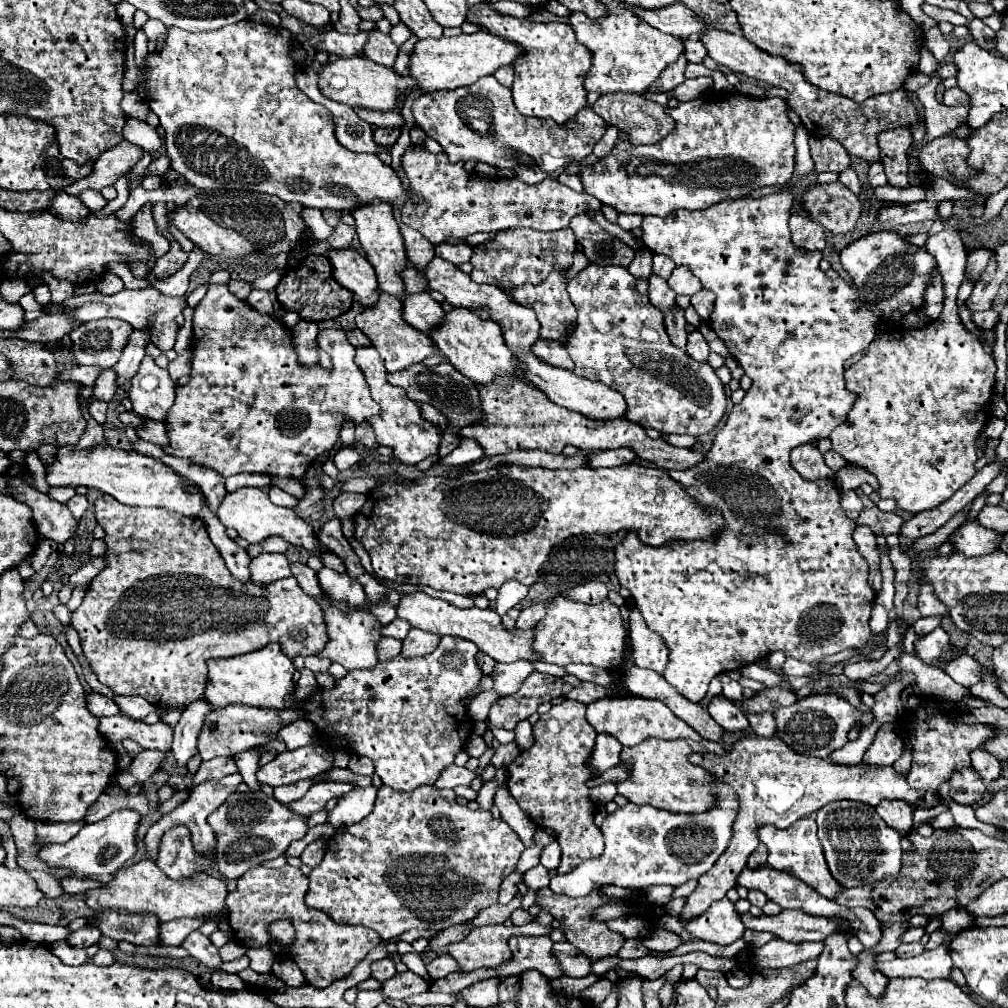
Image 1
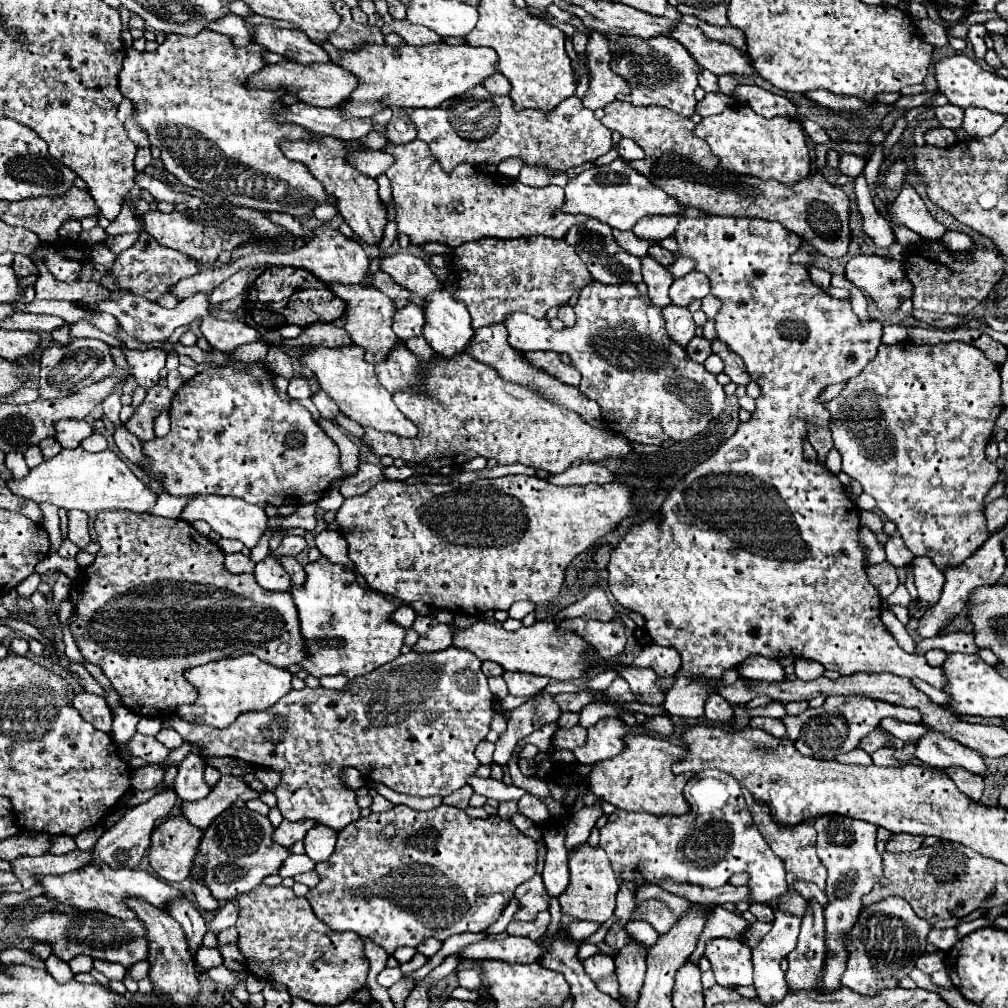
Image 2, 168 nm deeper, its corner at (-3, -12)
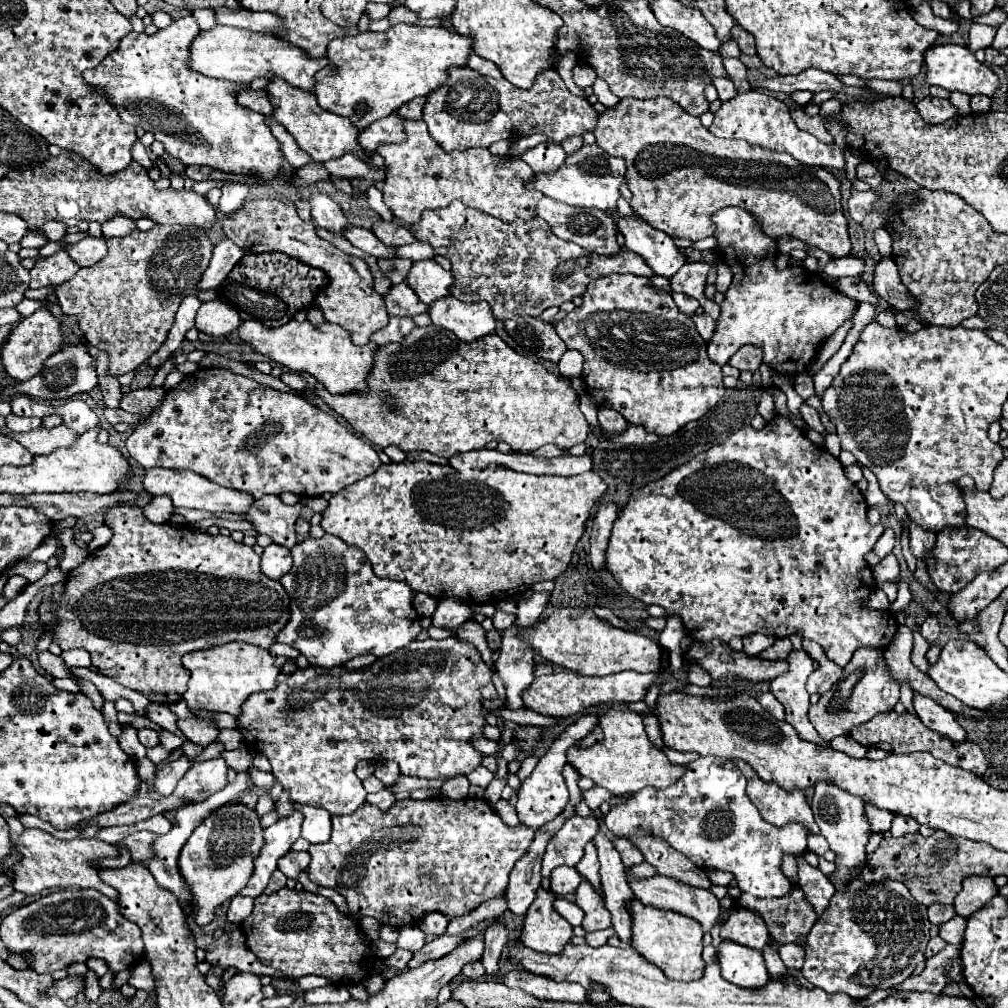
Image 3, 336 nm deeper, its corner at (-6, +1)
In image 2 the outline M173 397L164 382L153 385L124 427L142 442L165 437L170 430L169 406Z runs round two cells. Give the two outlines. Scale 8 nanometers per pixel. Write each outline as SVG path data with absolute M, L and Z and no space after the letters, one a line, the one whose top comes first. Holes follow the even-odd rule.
M164 382L153 385L147 390L145 399L139 404L137 411L129 417L124 427L142 442L150 441L154 438L155 418L158 418L163 409L169 408L173 397L174 394Z
M165 408L159 413L154 421L154 438L162 438L170 430L169 408Z

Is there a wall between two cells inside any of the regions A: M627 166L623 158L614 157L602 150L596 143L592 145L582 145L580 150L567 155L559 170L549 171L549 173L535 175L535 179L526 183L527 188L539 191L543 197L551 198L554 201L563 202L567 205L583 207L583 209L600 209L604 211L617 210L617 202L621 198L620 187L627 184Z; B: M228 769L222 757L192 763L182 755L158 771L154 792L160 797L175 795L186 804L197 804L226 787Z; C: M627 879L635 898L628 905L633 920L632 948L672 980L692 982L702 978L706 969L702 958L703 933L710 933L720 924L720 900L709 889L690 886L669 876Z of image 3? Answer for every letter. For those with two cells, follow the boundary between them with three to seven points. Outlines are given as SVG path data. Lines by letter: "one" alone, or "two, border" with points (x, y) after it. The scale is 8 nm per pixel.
A: one
B: two, border (193, 763), (178, 780), (172, 792), (173, 794)
C: two, border (635, 899), (646, 905), (673, 910), (692, 917), (699, 924), (703, 932)

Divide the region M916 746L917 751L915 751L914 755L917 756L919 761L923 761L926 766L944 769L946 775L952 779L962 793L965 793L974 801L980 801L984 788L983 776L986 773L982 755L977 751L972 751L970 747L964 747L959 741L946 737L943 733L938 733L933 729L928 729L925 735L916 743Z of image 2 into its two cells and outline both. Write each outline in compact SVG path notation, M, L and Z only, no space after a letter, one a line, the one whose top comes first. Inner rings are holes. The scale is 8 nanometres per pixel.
M928 729L916 746L917 751L914 755L926 766L937 767L941 770L945 770L946 767L958 766L977 775L984 776L986 773L982 755L933 729Z
M958 766L946 767L945 773L962 793L965 793L974 801L980 801L984 788L983 776L970 773L963 769L963 767Z

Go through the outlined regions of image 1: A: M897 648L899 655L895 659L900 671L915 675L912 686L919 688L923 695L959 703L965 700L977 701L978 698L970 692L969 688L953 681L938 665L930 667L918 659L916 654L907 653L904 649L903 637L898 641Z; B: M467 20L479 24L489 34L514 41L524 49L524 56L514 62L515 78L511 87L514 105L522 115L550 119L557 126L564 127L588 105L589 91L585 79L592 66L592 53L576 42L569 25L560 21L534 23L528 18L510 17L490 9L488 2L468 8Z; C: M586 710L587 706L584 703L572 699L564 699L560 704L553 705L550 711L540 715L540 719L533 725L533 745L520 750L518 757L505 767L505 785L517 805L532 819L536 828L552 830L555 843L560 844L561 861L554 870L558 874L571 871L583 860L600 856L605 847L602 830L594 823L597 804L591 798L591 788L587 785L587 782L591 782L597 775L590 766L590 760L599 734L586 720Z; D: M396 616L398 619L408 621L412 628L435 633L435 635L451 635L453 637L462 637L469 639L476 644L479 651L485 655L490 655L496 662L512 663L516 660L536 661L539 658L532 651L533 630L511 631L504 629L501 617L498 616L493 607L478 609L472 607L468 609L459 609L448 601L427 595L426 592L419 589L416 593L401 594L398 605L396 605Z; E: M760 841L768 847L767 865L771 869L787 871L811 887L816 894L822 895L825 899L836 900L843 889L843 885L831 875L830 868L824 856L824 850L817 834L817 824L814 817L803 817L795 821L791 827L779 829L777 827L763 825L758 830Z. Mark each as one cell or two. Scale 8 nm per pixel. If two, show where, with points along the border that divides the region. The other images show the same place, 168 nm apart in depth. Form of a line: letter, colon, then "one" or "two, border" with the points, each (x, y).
A: one
B: one
C: one
D: one
E: one

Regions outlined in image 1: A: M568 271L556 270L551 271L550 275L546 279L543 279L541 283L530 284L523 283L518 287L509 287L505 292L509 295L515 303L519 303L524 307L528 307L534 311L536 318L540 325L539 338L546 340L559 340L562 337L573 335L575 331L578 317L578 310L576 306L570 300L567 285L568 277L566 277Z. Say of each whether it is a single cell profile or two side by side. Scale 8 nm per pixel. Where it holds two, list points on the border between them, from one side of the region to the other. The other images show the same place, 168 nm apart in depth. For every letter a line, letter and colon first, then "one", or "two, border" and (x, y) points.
A: one

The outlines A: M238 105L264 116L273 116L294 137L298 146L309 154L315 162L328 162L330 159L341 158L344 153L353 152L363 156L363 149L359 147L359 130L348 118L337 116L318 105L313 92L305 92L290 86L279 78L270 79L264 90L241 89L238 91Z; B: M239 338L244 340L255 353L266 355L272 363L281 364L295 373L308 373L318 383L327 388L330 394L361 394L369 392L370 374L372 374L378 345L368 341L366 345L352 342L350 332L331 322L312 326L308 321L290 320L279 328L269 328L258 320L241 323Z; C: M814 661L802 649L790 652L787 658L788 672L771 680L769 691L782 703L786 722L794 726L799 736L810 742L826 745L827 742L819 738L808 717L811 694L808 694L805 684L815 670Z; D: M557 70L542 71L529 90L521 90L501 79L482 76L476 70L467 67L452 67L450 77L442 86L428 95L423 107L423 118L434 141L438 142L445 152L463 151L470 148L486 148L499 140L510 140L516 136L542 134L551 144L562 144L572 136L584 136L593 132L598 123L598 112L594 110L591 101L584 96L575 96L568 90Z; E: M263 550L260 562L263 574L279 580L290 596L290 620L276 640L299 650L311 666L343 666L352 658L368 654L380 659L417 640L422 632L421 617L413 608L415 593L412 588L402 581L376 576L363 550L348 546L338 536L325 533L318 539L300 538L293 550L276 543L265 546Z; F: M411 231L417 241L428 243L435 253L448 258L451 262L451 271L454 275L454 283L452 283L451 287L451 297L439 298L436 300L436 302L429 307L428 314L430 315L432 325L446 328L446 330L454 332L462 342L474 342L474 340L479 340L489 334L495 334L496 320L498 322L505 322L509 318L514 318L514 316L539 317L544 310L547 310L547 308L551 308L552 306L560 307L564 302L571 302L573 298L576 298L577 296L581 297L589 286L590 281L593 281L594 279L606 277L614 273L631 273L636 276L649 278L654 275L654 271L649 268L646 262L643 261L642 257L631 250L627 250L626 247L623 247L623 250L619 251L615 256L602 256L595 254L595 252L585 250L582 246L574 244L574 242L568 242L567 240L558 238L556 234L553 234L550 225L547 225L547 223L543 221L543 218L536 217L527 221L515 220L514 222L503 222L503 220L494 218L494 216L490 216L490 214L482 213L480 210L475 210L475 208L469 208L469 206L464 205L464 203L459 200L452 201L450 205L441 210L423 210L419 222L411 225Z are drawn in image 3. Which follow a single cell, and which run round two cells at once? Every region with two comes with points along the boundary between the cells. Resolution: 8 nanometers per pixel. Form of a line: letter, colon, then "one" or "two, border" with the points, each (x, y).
A: two, border (265, 88), (269, 102), (273, 115)
B: one
C: one
D: one
E: two, border (291, 550), (291, 566), (279, 580)
F: two, border (451, 296), (453, 295), (464, 302), (486, 301), (490, 305), (490, 310), (496, 319)

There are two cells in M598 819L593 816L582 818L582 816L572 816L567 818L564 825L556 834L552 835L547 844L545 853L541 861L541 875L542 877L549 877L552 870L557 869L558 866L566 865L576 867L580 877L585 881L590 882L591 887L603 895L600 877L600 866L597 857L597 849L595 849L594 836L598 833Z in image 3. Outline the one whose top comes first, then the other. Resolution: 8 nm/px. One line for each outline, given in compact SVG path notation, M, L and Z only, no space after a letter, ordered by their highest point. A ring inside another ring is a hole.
M572 816L552 835L541 861L542 877L549 877L558 866L575 867L585 853L586 843L598 833L598 819L593 816Z
M593 839L586 843L582 860L575 867L580 877L590 882L591 887L595 888L600 895L603 895L597 849L595 849Z

